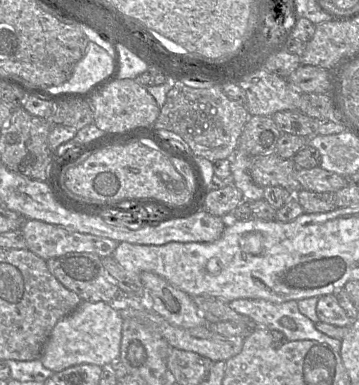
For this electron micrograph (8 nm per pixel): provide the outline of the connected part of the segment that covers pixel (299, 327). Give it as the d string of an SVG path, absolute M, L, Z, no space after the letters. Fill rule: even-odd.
M235 299L229 305L237 313L249 317L255 327L279 331L288 341L314 340L340 352L341 340L317 330L315 324L299 311L298 301L273 303L263 299Z

